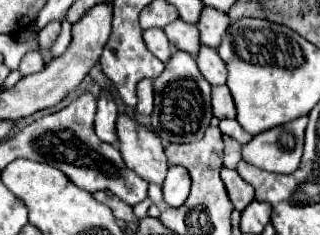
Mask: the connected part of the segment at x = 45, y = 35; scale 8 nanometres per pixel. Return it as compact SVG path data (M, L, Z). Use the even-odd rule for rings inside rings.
M51 21L47 27L43 27L39 31L39 49L49 49L59 33L61 33L61 21Z

